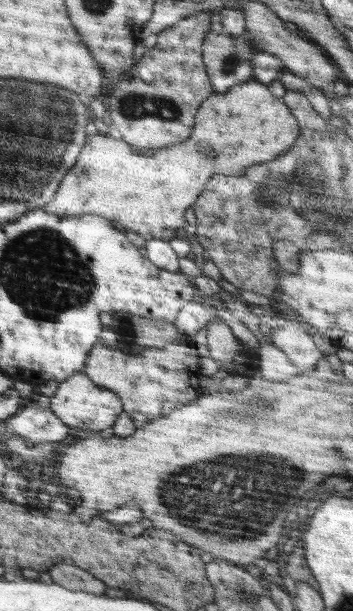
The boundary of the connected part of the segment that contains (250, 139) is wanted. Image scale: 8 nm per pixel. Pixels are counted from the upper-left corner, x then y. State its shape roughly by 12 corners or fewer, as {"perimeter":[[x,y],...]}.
{"perimeter":[[254,79],[202,103],[195,135],[137,152],[93,135],[55,215],[147,241],[188,224],[211,175],[243,175],[301,135]]}

